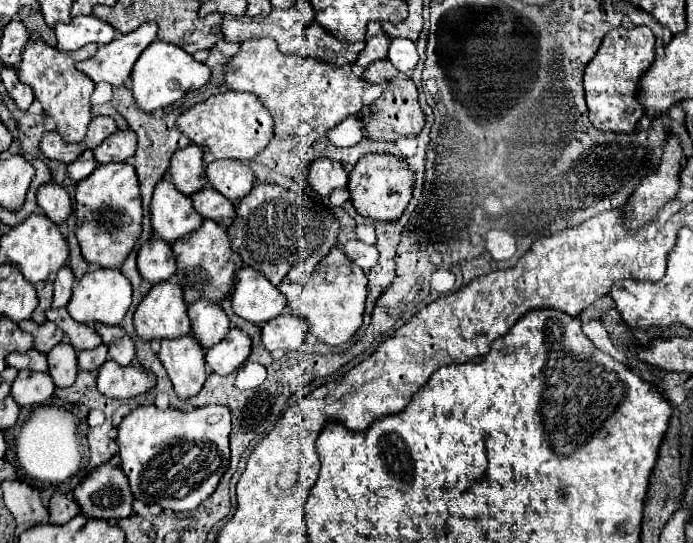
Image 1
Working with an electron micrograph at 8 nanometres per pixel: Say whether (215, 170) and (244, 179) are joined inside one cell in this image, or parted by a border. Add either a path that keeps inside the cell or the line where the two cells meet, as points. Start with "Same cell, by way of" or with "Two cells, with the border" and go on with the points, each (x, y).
Same cell, by way of (237, 182)

